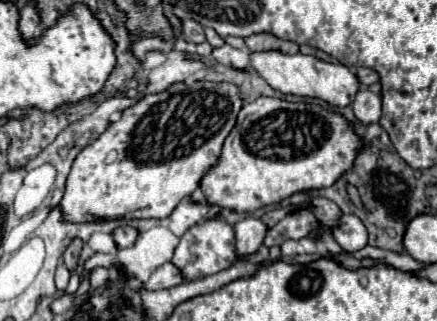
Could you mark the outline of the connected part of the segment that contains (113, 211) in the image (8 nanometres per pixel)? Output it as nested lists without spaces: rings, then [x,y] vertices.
[[[196,81],[196,83],[174,83],[170,89],[166,89],[164,93],[160,95],[144,95],[136,105],[132,105],[130,109],[126,109],[122,113],[122,119],[116,121],[116,123],[110,123],[108,129],[90,145],[86,145],[78,157],[74,159],[72,163],[72,169],[68,173],[68,179],[66,179],[66,187],[64,187],[64,197],[60,201],[60,211],[62,211],[62,217],[64,221],[70,221],[70,223],[88,223],[88,221],[94,221],[94,219],[100,219],[100,221],[108,221],[108,219],[146,219],[146,217],[156,217],[156,219],[164,219],[168,217],[174,207],[184,199],[184,197],[190,197],[190,193],[200,185],[200,179],[206,175],[206,171],[218,161],[220,157],[220,151],[222,151],[222,143],[226,139],[226,135],[230,133],[230,129],[234,127],[236,123],[236,115],[238,115],[238,109],[242,107],[242,99],[240,99],[240,93],[238,93],[238,87],[232,85],[232,83],[212,83],[212,81]]]

